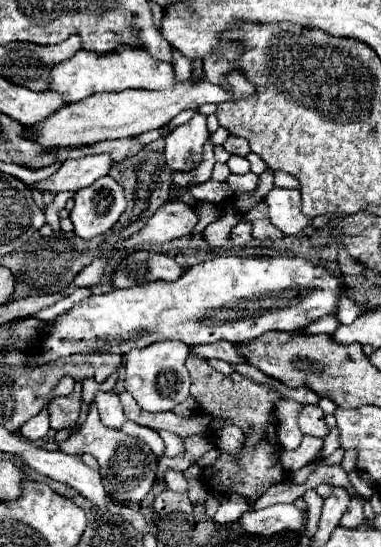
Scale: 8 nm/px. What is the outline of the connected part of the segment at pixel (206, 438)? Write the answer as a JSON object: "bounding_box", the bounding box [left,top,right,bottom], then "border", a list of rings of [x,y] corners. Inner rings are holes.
{"bounding_box":[157,433,215,481],"border":[[[203,433],[203,435],[193,435],[183,439],[185,443],[185,451],[173,459],[169,457],[161,457],[159,459],[159,469],[157,469],[157,481],[165,481],[165,471],[173,469],[173,471],[185,471],[187,467],[191,467],[197,459],[201,459],[209,449],[215,447],[213,435]]]}

